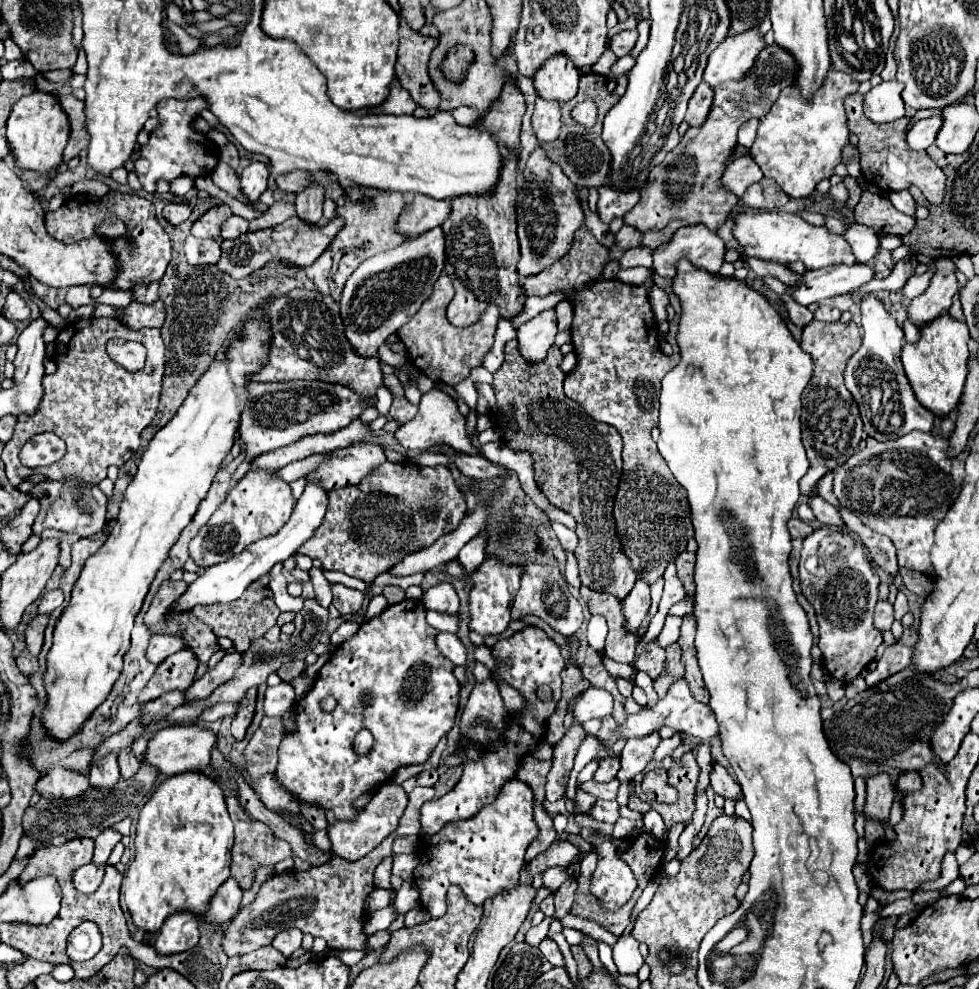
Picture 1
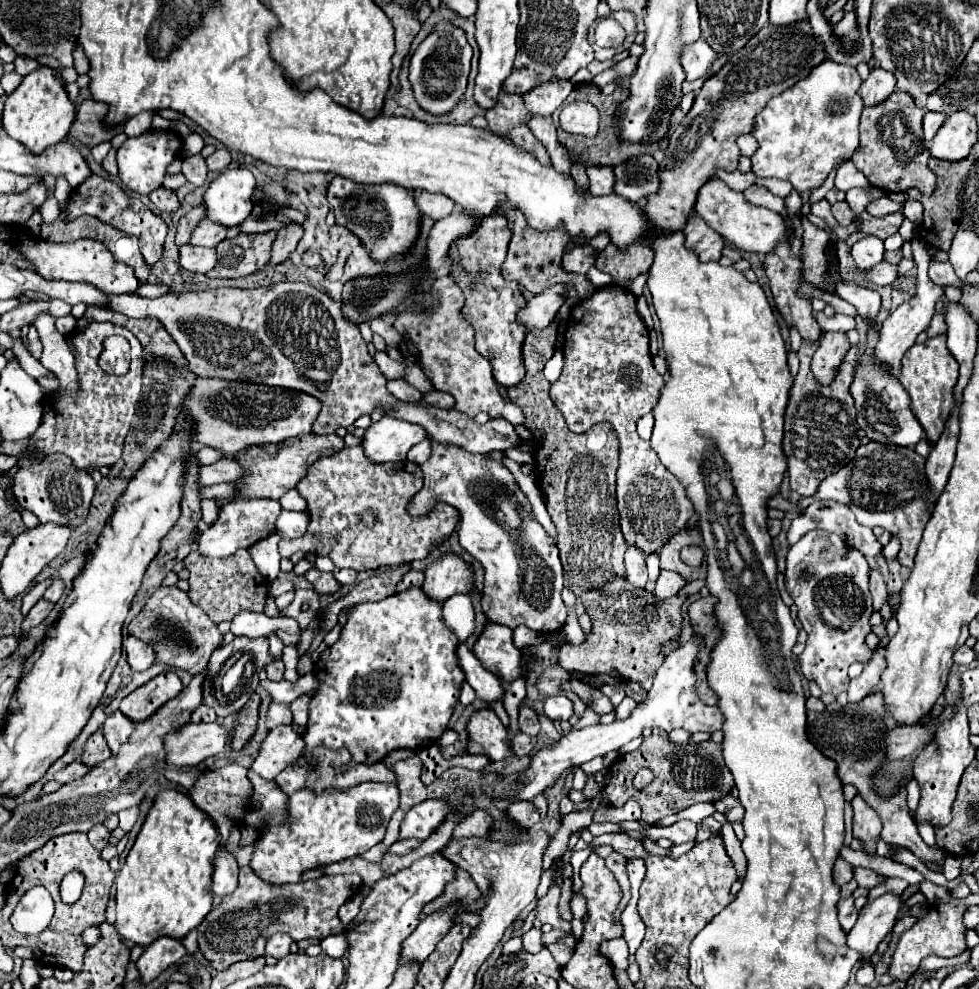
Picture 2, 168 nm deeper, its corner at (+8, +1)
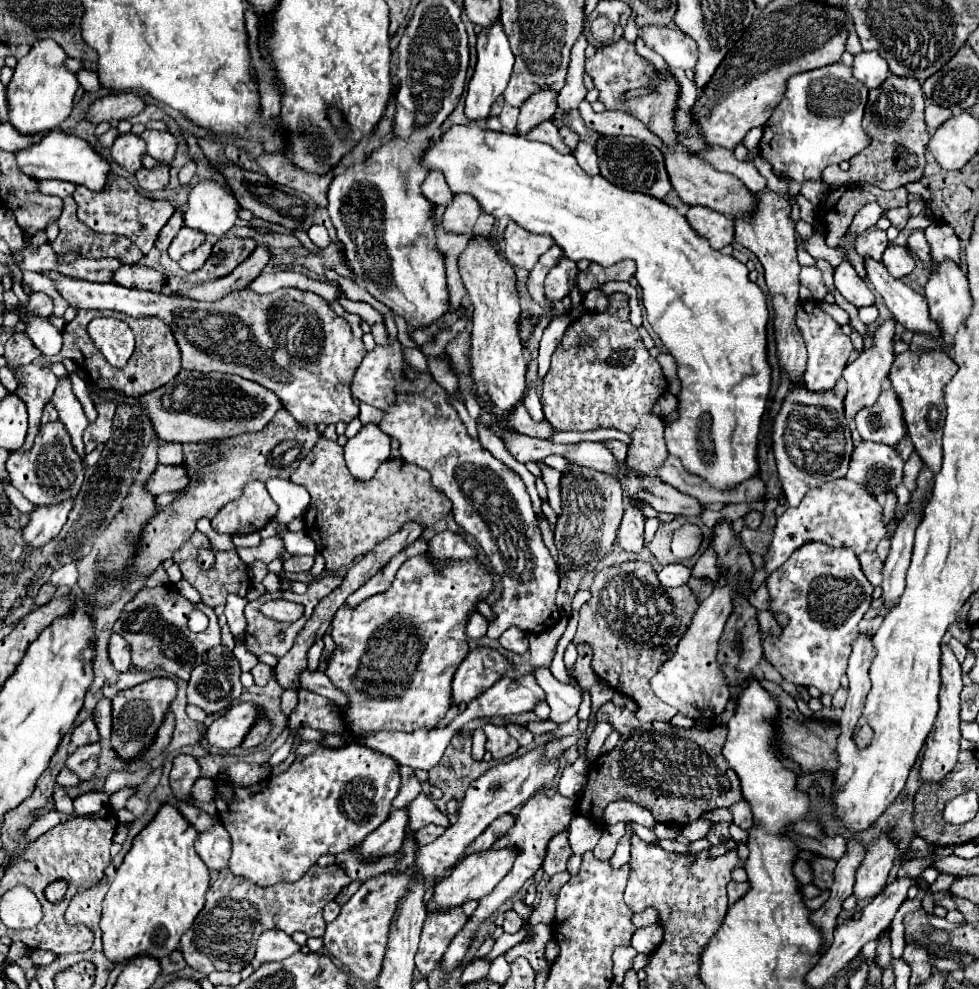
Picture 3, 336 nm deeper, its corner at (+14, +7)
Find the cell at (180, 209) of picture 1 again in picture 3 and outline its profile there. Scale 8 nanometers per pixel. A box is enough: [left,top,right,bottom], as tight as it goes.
[136,164,168,192]

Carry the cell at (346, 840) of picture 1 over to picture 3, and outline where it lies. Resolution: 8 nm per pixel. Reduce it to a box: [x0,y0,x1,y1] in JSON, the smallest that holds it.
[216,744,400,886]

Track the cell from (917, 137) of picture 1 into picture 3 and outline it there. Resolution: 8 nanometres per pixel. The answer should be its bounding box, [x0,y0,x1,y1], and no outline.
[924,106,952,130]

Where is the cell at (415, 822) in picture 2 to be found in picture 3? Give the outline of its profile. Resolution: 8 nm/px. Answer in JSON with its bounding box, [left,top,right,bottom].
[356,808,408,858]

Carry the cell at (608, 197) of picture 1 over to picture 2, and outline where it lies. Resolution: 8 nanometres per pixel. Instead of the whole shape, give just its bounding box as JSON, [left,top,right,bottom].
[588,166,614,194]

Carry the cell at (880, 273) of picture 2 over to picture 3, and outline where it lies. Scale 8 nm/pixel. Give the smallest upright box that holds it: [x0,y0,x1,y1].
[882,246,916,278]

